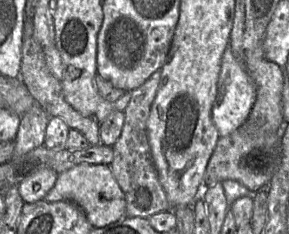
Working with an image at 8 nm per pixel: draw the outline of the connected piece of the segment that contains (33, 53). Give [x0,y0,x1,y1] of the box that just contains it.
[20,18,101,145]

